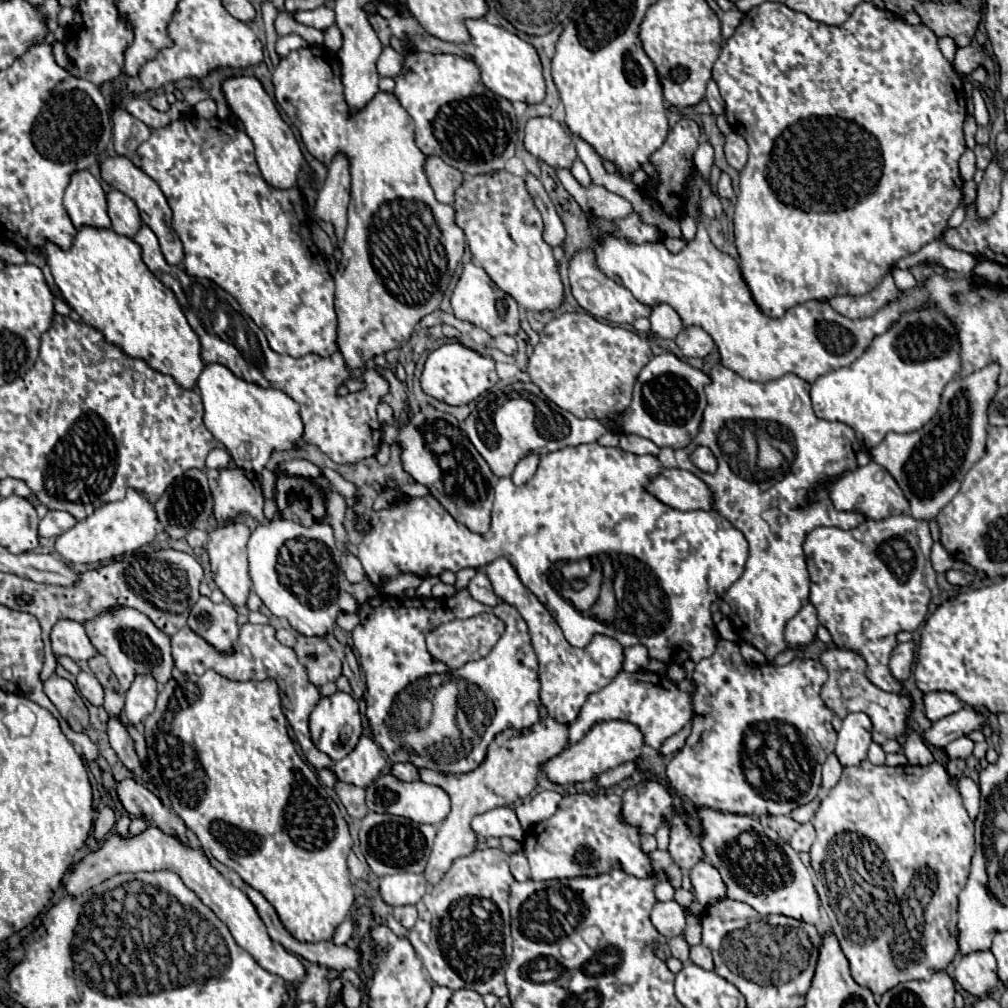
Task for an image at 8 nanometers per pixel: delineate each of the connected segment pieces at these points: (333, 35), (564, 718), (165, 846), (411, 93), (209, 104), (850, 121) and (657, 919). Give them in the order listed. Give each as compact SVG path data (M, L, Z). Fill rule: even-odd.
M332 25L330 29L324 31L324 45L326 45L328 49L332 49L332 51L338 51L338 49L340 49L340 45L342 45L342 35L340 35L340 31L338 31L336 25Z
M508 559L492 561L484 571L486 571L488 579L492 581L494 593L502 601L516 607L518 613L528 623L532 645L534 645L534 651L540 661L538 677L542 683L542 689L540 689L542 705L548 709L550 717L554 717L562 723L572 723L576 719L578 711L582 709L586 697L590 693L596 693L602 687L606 687L614 679L614 675L618 675L618 671L622 669L622 661L624 661L624 649L620 647L618 641L604 637L604 635L596 635L584 649L572 647L564 639L562 629L558 627L554 617L536 599L536 595L530 589L526 589L526 585L518 579L518 573L514 571L514 567Z
M150 825L146 831L142 831L140 835L134 835L134 837L110 833L100 843L100 847L96 851L88 853L72 869L72 873L66 881L66 891L72 895L80 895L84 891L90 891L98 883L104 883L106 879L110 879L118 873L124 873L124 871L138 873L138 871L160 871L160 869L174 871L184 881L184 885L190 887L202 899L202 903L208 905L218 915L218 919L222 919L228 925L236 943L242 949L246 949L266 971L270 971L286 981L292 981L292 983L302 981L304 965L302 965L300 957L286 951L278 941L270 939L266 925L262 923L262 919L260 919L256 907L250 903L250 899L212 865L212 861L208 859L208 855L202 849L194 849L194 847L182 843L178 837L164 833L162 829L158 829L154 825Z
M410 51L406 55L402 73L396 75L394 81L396 81L394 95L412 117L416 131L416 145L424 155L438 155L444 163L468 175L504 169L504 163L514 155L514 147L518 139L514 127L514 119L516 119L514 107L508 99L494 95L480 83L480 71L472 59L458 55L432 55L432 53Z
M204 99L204 101L196 103L196 105L194 105L194 113L196 113L198 117L202 117L202 119L212 119L212 117L216 117L216 103L214 103L214 99Z
M762 3L762 5L750 9L750 11L744 15L742 23L738 25L738 29L734 31L732 37L724 39L724 43L722 43L722 53L720 53L720 57L716 59L714 67L712 67L712 79L718 83L720 95L722 95L722 99L726 101L726 119L728 119L728 123L732 125L732 129L736 129L736 131L746 139L746 143L748 143L748 147L750 147L748 163L746 163L746 167L740 171L740 193L738 193L738 203L736 203L736 213L734 213L734 235L736 249L738 249L738 255L740 255L742 277L744 277L744 281L746 281L746 285L748 285L748 289L750 289L750 293L752 293L756 305L758 305L768 317L778 319L778 317L782 317L790 307L800 305L800 303L806 303L806 301L812 301L812 299L818 299L818 301L826 299L826 301L828 301L828 299L832 299L834 295L854 295L854 297L866 295L866 293L870 293L874 287L878 287L878 283L882 283L882 279L894 269L894 265L898 263L898 259L902 259L906 253L910 255L910 253L918 251L922 245L930 243L932 239L940 237L940 235L946 231L950 215L954 213L954 209L960 205L960 201L962 201L962 197L964 197L964 195L962 195L962 189L960 189L960 185L962 185L964 181L962 181L962 177L960 177L960 173L958 173L958 159L960 159L960 155L966 151L964 131L962 131L962 125L964 125L964 119L966 119L966 99L964 99L964 89L962 89L962 77L954 71L952 63L940 53L940 49L938 49L938 37L936 37L926 25L908 25L902 17L890 13L888 9L878 9L878 7L872 5L872 3L870 3L870 5L862 5L862 3L860 3L860 5L850 13L850 17L848 17L848 21L846 21L844 25L840 25L840 27L830 27L830 25L824 25L824 23L818 23L818 21L810 19L806 13L798 13L798 11L788 9L788 7L782 5L782 3Z
M666 901L666 903L656 903L652 909L652 923L662 933L666 939L678 937L686 929L686 915L684 909L676 901Z

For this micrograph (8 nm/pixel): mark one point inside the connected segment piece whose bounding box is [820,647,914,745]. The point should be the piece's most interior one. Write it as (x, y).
(847, 690)

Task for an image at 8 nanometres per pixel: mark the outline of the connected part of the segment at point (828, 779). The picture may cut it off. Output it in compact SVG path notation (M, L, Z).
M830 755L824 763L824 771L822 771L822 787L830 789L838 783L838 779L842 777L842 765L838 763L838 759L834 755Z

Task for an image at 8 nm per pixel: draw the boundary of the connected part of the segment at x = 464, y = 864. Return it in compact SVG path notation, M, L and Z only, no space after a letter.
M482 849L466 857L460 857L452 863L446 875L428 889L420 899L418 923L410 929L410 943L424 961L424 967L436 985L448 989L474 989L480 995L492 993L496 997L506 997L508 989L504 983L504 971L512 955L512 937L510 937L510 909L508 893L514 877L508 867L508 855L502 849Z

